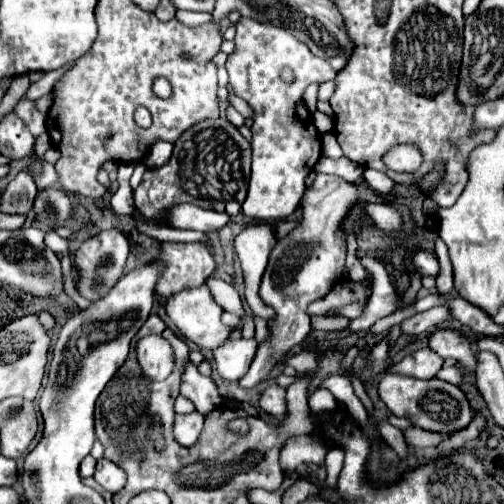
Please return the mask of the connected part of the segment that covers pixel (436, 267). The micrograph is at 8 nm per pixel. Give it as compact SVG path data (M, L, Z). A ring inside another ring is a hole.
M416 252L412 256L412 264L418 272L426 274L426 276L438 276L440 274L440 264L438 264L438 258L432 254L432 252Z

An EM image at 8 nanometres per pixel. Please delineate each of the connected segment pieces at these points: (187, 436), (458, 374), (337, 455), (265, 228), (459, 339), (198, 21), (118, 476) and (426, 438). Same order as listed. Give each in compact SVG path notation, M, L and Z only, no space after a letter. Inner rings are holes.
M196 410L190 414L176 414L176 422L174 422L176 442L182 446L192 446L202 432L202 424L204 424L204 416L198 414Z
M452 366L452 368L442 368L436 378L444 380L444 382L450 382L450 384L454 384L454 386L460 386L460 384L464 382L464 376L466 376L466 374L464 374L458 366Z
M331 448L328 451L325 459L327 479L326 485L330 488L334 488L337 484L339 473L342 469L344 462L344 452L340 448Z
M270 224L246 226L234 240L238 260L242 264L244 282L246 282L246 301L253 314L269 320L275 314L271 307L260 300L258 291L262 274L266 270L268 254L276 244L276 234Z
M436 330L428 338L428 346L442 358L454 358L466 372L474 372L476 356L470 350L470 342L456 330Z
M177 10L176 18L179 22L182 22L182 24L188 27L196 27L209 22L212 18L212 13Z
M102 458L96 464L96 472L94 472L94 480L110 492L118 492L122 490L122 486L126 484L126 472L122 468L118 468L114 462Z
M408 428L404 432L404 436L406 436L408 444L412 444L416 448L424 448L424 446L432 446L432 444L438 446L442 440L450 438L452 434L448 434L448 432L438 434L438 432L428 432L428 430L422 430L422 428Z

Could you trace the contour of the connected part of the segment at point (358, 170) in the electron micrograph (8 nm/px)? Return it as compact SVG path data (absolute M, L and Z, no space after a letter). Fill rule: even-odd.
M322 156L316 170L322 174L336 174L348 182L356 182L364 172L362 166L358 166L356 162L350 162L350 158L346 158L346 156L340 156L340 158Z

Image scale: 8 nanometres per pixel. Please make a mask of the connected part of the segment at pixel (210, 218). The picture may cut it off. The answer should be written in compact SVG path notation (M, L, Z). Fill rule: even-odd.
M182 204L174 206L168 216L168 226L172 228L186 228L186 230L198 230L198 232L218 232L226 224L230 224L230 216L216 210L204 210L194 204Z

